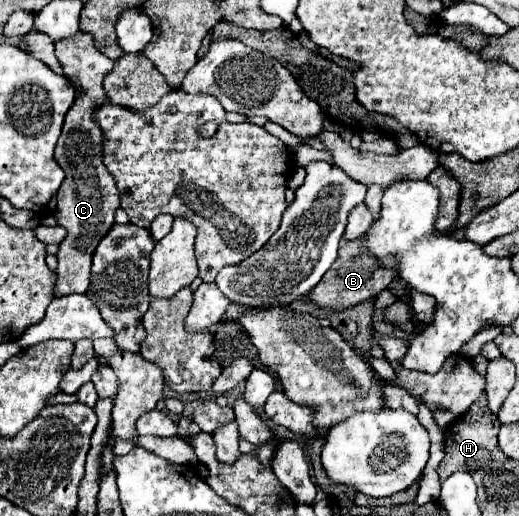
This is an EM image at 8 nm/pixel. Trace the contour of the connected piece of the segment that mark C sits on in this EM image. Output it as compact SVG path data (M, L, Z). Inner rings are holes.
M76 32L66 40L56 40L54 48L56 58L62 64L64 76L72 84L80 84L80 92L66 114L54 154L56 162L66 174L66 180L58 190L58 208L54 212L56 222L68 230L68 236L62 240L60 250L56 254L58 268L54 296L60 298L66 294L84 294L88 290L92 254L102 236L114 224L114 212L120 206L120 192L116 188L114 176L110 176L110 170L102 162L102 130L94 120L96 110L110 102L106 98L102 82L108 76L110 68L114 68L114 62L102 52L98 52L98 48L94 46L94 36L90 36L88 32Z

